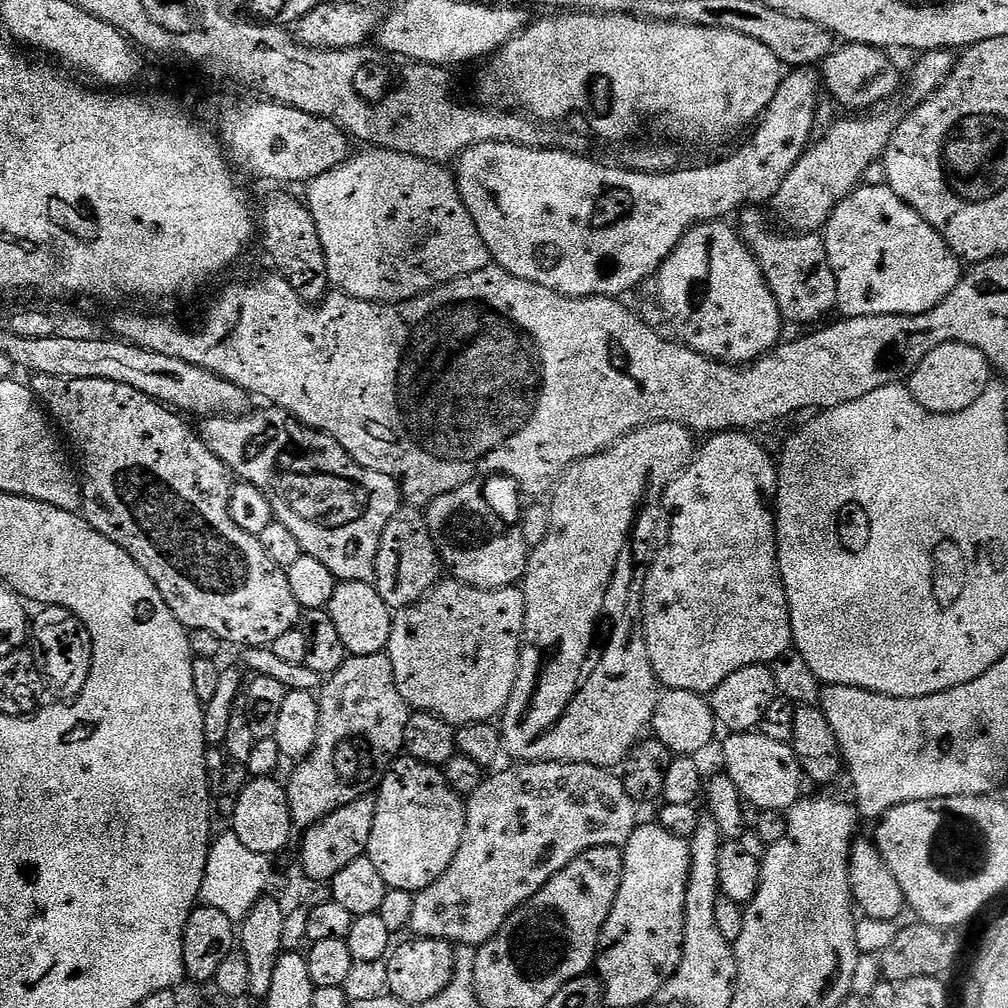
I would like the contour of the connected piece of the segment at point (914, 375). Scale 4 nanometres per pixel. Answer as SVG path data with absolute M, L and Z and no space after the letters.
M943 344L930 350L930 354L926 354L926 358L922 358L912 369L907 377L906 387L928 412L936 412L939 416L955 416L978 400L988 389L993 376L988 359L974 346Z

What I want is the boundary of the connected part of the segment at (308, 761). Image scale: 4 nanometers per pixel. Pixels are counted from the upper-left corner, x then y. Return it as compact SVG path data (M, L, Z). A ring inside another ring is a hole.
M384 654L349 655L343 666L327 677L326 683L319 689L318 703L320 713L316 726L316 738L312 741L310 751L299 761L301 764L293 770L288 784L286 782L291 823L296 826L301 824L301 829L304 830L309 829L319 820L327 818L330 813L346 806L347 803L354 802L377 783L378 777L404 747L404 730L410 715L408 705L404 703L404 699L396 689L392 663Z

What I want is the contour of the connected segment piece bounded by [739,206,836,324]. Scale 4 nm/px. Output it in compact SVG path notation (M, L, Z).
M748 206L739 213L742 240L756 258L768 283L781 317L796 324L812 324L836 307L836 279L832 262L824 249L823 239L816 234L783 234L772 232L761 209Z

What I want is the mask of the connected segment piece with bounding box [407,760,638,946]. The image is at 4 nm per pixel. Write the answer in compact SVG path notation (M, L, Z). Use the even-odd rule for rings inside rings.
M537 760L535 762L524 762L519 766L508 766L505 772L496 772L492 777L481 779L481 782L467 797L464 809L464 833L460 835L460 845L452 856L448 868L441 874L439 880L435 880L430 886L426 886L421 892L415 893L412 902L412 913L408 918L407 927L413 937L424 937L426 939L446 940L453 946L459 944L472 944L479 946L498 931L508 916L523 906L554 874L558 874L574 858L578 858L586 850L595 848L620 848L634 834L638 827L636 820L637 801L624 789L624 781L615 771L605 770L593 764L567 764L557 760Z

